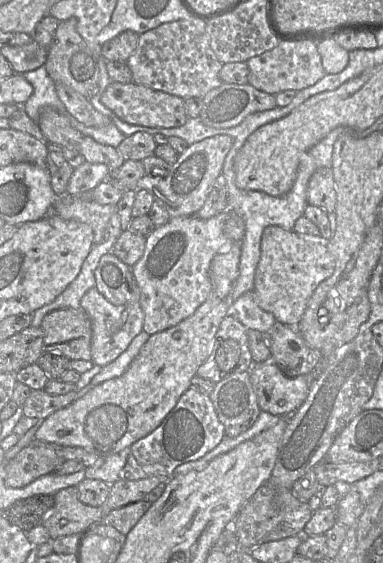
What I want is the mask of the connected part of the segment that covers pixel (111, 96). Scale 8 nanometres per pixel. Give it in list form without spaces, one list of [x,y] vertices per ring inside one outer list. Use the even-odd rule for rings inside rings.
[[[112,82],[103,93],[101,101],[121,120],[146,127],[175,128],[189,119],[185,99],[136,83]]]

